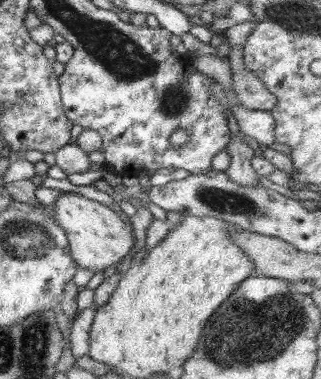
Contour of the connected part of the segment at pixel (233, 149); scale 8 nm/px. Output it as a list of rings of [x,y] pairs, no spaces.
[[[242,132],[238,136],[232,136],[226,147],[231,162],[225,174],[240,186],[260,186],[260,176],[250,161],[255,156],[255,150],[244,144],[242,136]]]

